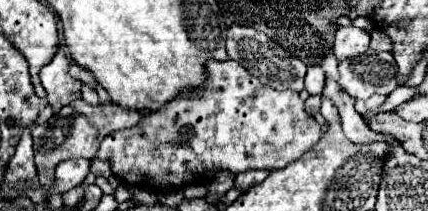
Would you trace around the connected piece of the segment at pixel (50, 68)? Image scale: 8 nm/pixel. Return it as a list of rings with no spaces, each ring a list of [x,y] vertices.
[[[57,51],[55,57],[41,69],[41,83],[47,91],[49,105],[59,111],[75,99],[81,99],[81,81],[69,75],[69,59],[63,51]]]

